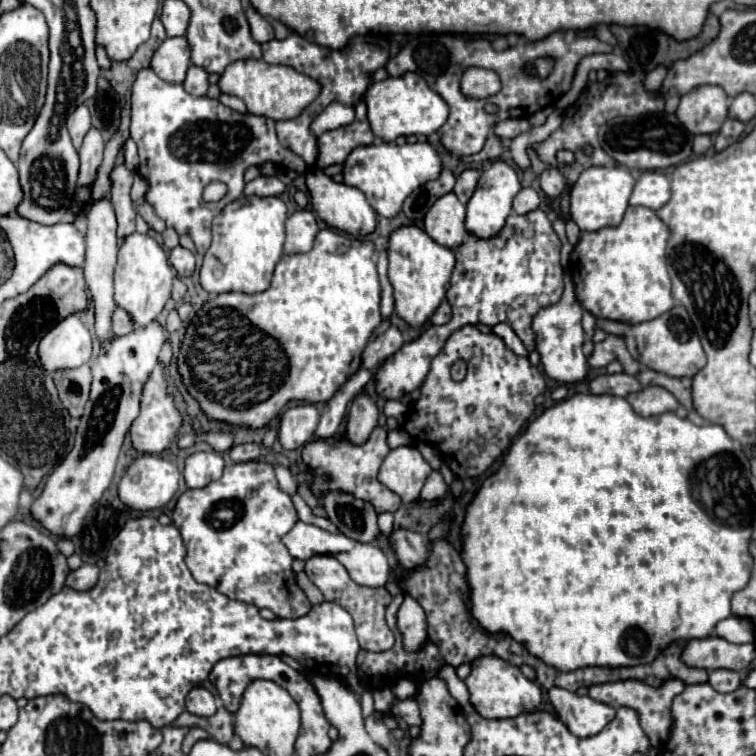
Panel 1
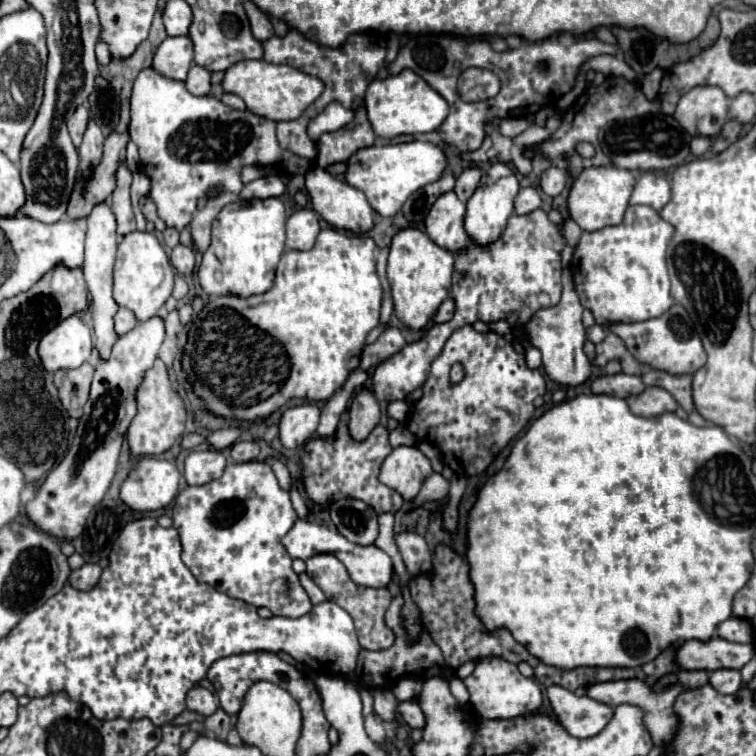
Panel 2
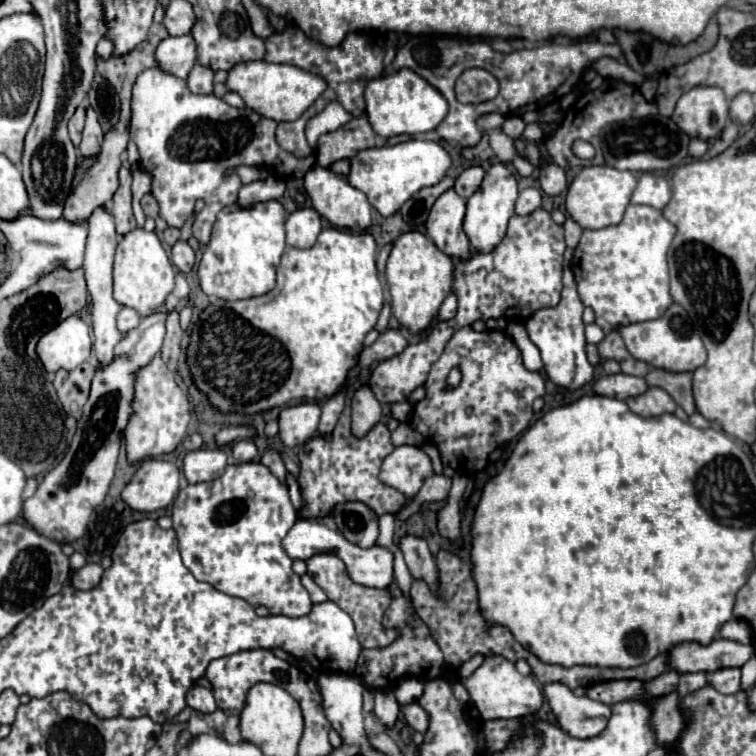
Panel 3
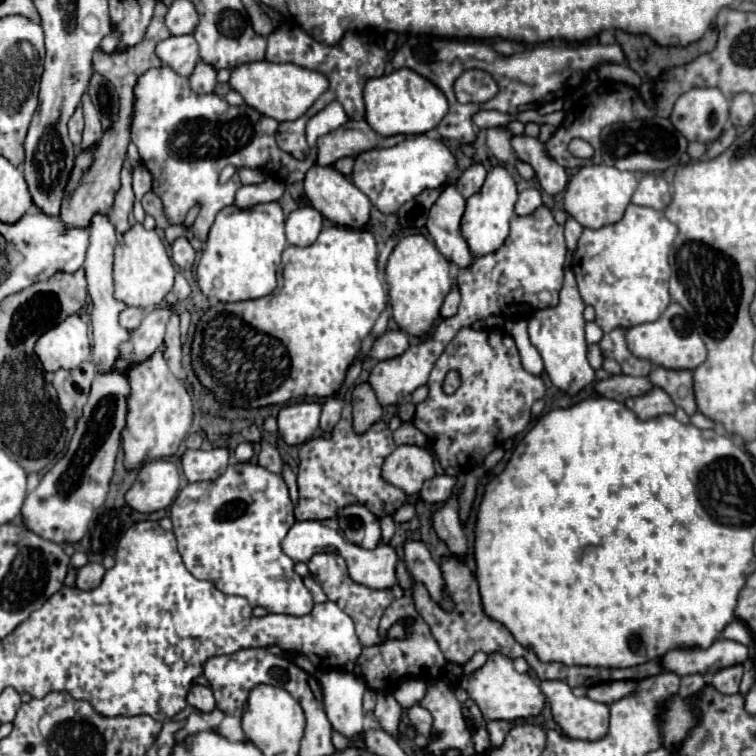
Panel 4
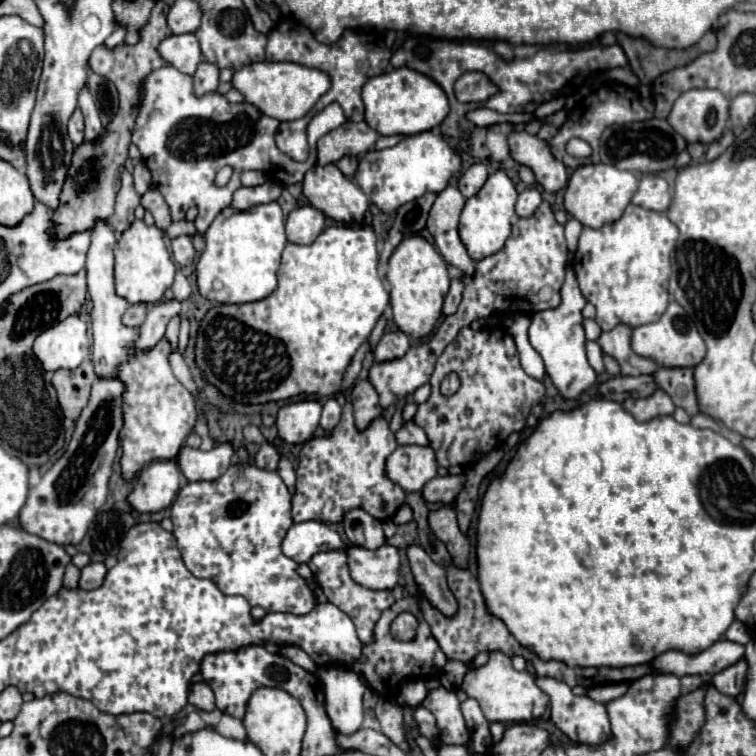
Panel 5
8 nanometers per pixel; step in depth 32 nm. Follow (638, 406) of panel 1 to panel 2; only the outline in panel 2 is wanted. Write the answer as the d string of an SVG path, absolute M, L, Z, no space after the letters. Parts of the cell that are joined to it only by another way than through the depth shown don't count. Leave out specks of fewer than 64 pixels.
M656 386L646 388L638 396L628 396L626 402L632 408L632 412L638 416L660 416L664 412L674 412L678 408L672 394L668 394L664 388L656 388Z

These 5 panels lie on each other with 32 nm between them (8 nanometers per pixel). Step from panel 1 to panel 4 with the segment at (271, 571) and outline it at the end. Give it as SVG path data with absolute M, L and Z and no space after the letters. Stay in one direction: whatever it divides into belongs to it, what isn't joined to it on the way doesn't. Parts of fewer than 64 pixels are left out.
M244 462L228 466L228 470L212 482L194 482L184 486L170 508L170 518L178 540L178 552L192 576L212 582L224 594L244 596L252 606L262 606L268 612L304 616L314 606L312 596L302 578L294 572L294 560L280 548L282 538L294 524L292 510L292 500L284 480L256 462Z

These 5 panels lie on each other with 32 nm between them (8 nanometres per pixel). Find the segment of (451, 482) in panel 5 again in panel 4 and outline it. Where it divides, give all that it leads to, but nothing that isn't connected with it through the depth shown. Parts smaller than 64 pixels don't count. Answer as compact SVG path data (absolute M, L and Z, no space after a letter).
M434 476L428 482L424 482L424 488L420 490L420 498L424 502L430 502L430 504L448 502L454 486L456 486L454 476Z

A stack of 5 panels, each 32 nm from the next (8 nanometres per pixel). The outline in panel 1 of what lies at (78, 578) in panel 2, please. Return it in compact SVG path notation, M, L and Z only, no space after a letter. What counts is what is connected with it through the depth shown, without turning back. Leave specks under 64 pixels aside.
M82 564L78 570L70 572L66 578L66 586L74 590L90 590L98 582L100 568L96 564Z

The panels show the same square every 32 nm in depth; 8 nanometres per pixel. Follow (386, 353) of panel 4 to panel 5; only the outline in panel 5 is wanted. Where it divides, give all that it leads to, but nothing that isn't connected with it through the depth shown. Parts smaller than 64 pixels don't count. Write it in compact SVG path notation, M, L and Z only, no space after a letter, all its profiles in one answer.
M386 332L374 350L374 362L396 360L404 356L408 348L410 348L410 338L404 332Z

